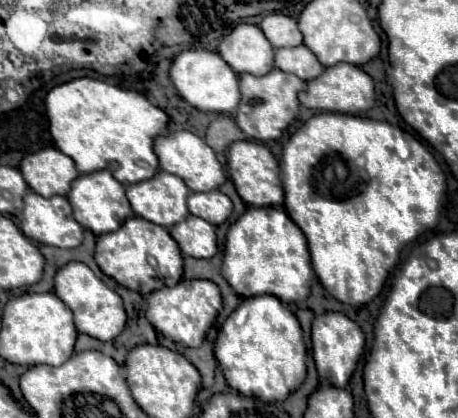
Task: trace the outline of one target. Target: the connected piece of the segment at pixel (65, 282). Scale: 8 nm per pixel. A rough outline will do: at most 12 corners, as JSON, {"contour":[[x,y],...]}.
{"contour":[[85,263],[55,275],[79,333],[111,341],[125,329],[121,297]]}

